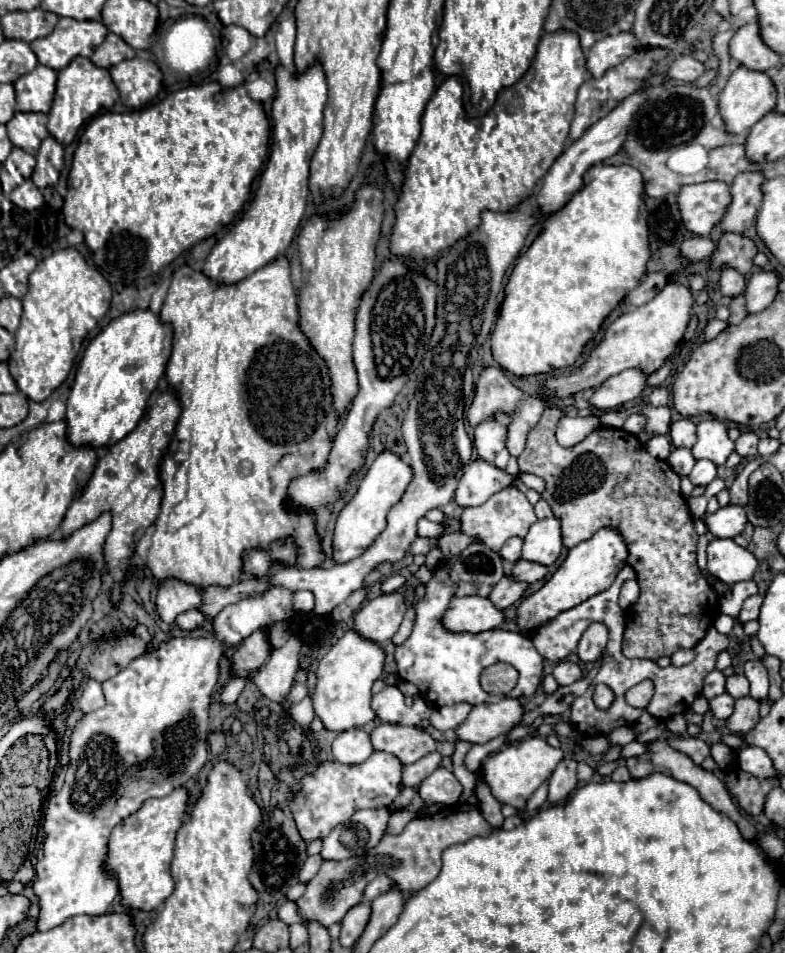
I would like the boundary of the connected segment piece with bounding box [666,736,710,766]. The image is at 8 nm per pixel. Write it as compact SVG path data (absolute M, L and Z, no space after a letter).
M672 736L666 740L674 750L686 754L694 764L702 764L702 760L706 756L710 756L710 746L706 742L702 742L700 738L680 738L680 736Z

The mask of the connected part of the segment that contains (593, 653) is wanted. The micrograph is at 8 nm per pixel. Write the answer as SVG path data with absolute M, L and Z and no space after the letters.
M590 624L588 630L582 634L576 654L582 662L596 662L608 642L608 630L604 624Z

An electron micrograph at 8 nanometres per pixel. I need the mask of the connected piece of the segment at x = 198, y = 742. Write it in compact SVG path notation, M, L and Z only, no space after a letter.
M270 588L262 598L242 600L226 606L214 618L214 634L210 638L170 638L154 652L132 660L122 672L102 684L106 706L86 714L72 732L70 764L64 788L54 794L44 808L44 858L36 864L34 892L40 898L38 930L50 930L76 914L104 914L118 894L118 878L106 872L108 838L122 818L134 814L144 800L152 796L168 796L174 788L184 786L206 762L208 706L212 690L218 682L218 662L226 646L236 646L262 626L288 620L294 616L292 592L286 588Z

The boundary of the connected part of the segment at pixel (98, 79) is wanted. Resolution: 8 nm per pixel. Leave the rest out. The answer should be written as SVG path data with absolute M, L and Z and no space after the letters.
M76 56L66 68L58 72L58 84L56 84L56 98L52 104L52 110L48 114L48 132L60 142L70 144L78 130L96 114L102 114L114 106L118 100L118 90L110 78L110 72L106 68L98 68L92 64L90 58Z

